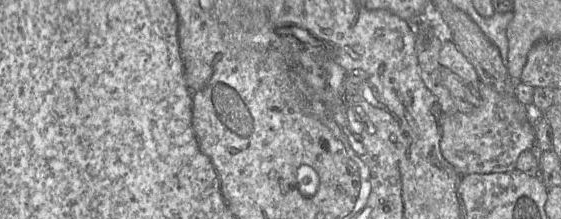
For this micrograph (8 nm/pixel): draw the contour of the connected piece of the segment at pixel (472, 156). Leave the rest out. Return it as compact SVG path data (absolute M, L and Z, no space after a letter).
M481 82L477 84L477 90L481 103L473 107L469 114L440 114L439 111L441 155L460 176L515 170L518 156L534 149L533 112L521 104L514 94L501 94Z

